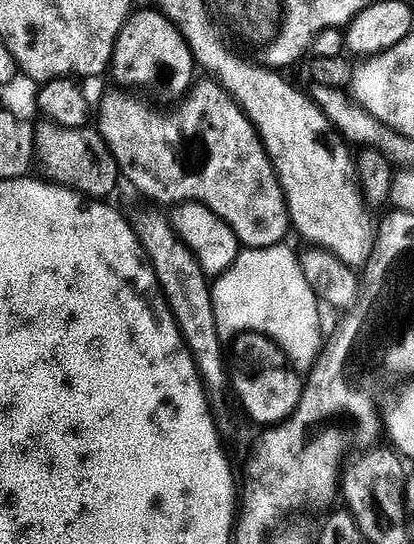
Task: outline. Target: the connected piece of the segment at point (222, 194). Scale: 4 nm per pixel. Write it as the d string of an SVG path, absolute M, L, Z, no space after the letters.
M208 81L209 83L194 82L192 89L184 100L172 109L156 109L152 111L149 107L144 107L137 100L132 99L132 94L126 93L121 89L113 89L110 95L105 95L101 99L101 108L97 111L97 123L95 129L103 137L103 141L107 141L107 145L111 149L111 153L115 157L117 167L121 170L122 176L133 187L138 187L143 194L149 199L154 199L157 203L169 203L168 205L180 205L187 202L202 203L204 207L210 207L217 216L225 222L231 230L237 235L238 244L244 245L246 248L251 247L276 247L282 242L281 239L285 234L290 234L291 220L289 218L289 207L285 203L285 194L281 192L281 183L277 180L277 173L273 169L273 162L269 159L269 154L265 151L265 146L261 144L261 137L257 133L253 122L248 119L237 106L233 96L216 81Z

